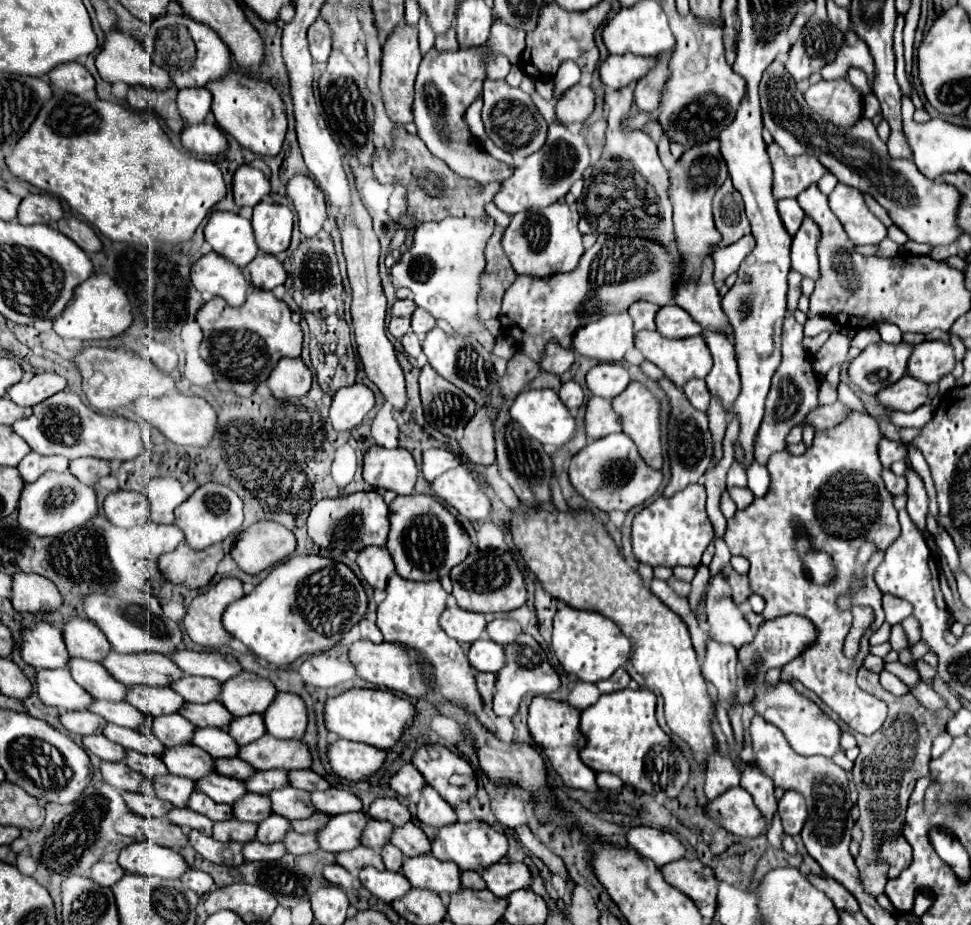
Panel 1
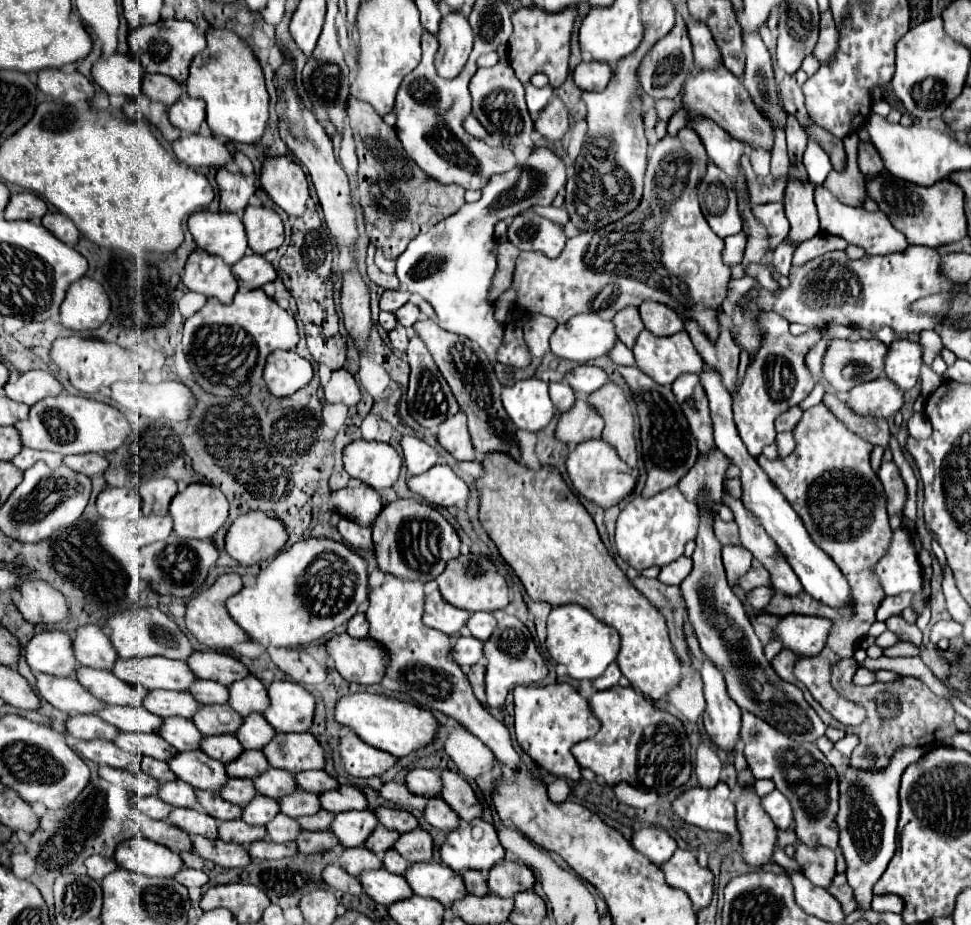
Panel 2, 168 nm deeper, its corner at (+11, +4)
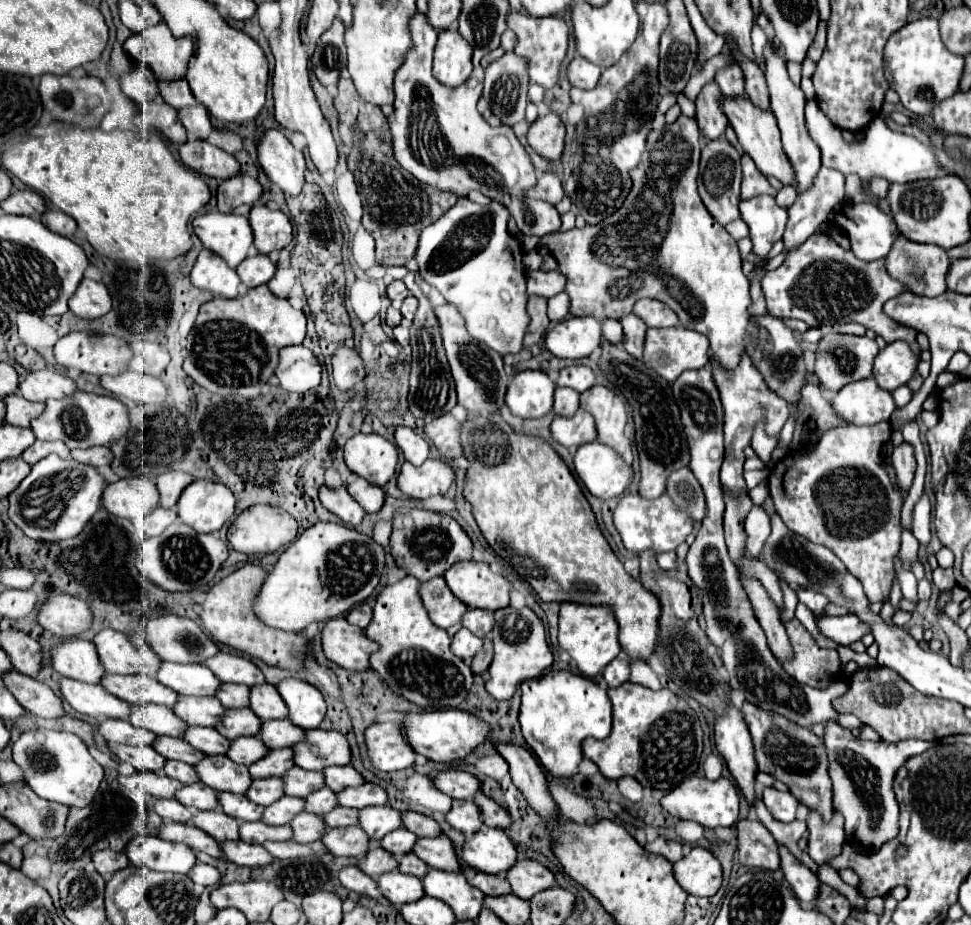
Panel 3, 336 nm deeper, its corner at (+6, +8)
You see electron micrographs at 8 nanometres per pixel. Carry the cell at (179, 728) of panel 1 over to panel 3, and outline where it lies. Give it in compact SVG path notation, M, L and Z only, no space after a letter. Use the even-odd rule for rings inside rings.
M192 725L186 729L184 739L206 755L226 755L226 751L230 749L230 739L226 739L216 729L210 729L210 727Z

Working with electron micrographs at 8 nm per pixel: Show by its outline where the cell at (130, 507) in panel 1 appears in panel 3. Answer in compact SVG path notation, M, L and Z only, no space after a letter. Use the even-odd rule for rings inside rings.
M146 475L126 477L106 485L102 493L102 505L108 513L122 519L146 517L158 505L160 493L156 483Z

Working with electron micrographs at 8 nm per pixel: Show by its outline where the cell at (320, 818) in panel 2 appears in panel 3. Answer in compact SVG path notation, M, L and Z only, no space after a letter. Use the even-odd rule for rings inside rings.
M336 807L334 811L326 813L322 817L328 827L348 827L348 825L358 825L358 811L348 809L348 807Z

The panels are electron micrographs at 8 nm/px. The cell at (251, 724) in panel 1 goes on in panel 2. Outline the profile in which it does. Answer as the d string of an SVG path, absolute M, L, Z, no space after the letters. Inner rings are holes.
M251 713L243 717L243 723L235 733L245 749L261 749L261 745L267 745L273 735L273 729L269 729L269 723L261 717L261 713Z

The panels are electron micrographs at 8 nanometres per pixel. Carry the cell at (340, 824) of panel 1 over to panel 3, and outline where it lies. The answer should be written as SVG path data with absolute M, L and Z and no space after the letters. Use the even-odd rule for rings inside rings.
M390 805L384 807L368 807L360 811L360 827L374 839L382 839L386 833L402 827L400 811Z

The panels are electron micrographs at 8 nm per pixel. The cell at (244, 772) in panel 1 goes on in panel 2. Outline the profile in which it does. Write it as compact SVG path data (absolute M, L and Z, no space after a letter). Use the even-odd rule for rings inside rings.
M243 751L237 759L225 765L229 777L255 777L267 769L267 761L261 751Z

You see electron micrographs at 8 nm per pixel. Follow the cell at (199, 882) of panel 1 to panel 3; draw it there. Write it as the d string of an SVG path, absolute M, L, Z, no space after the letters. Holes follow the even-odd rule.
M196 863L188 877L194 881L194 883L200 883L200 885L218 885L220 883L220 871L212 865L204 865L204 863Z

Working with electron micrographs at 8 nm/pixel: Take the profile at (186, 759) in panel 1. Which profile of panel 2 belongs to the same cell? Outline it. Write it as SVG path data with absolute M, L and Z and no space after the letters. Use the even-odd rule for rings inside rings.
M199 749L193 751L181 751L169 757L167 761L169 769L189 785L197 789L209 789L217 791L219 785L227 781L225 765L217 759L211 759L209 755L201 753Z

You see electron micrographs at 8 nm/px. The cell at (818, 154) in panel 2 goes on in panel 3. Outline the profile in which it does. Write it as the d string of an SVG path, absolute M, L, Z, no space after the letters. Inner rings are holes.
M814 99L806 103L806 125L822 151L822 163L826 167L838 169L844 175L864 175L866 171L866 183L870 183L872 177L884 177L890 183L910 183L918 179L934 179L940 175L934 151L928 145L910 135L892 131L882 119L874 119L866 127L866 147L862 143L846 143L842 131L830 123L830 119L818 109L818 103Z

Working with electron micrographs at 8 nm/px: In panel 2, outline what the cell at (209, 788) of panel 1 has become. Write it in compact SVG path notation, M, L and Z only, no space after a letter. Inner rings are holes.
M227 779L225 785L219 787L219 797L223 797L225 801L231 801L233 805L245 805L253 799L253 795L257 793L253 789L253 781L251 779Z

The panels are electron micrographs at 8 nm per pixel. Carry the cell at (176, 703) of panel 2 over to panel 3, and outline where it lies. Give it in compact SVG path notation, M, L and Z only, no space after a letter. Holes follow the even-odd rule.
M180 697L174 713L178 713L188 725L216 727L226 709L216 697Z

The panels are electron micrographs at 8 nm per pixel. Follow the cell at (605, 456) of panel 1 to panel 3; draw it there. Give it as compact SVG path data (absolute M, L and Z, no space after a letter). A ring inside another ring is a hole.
M598 441L580 445L574 457L574 469L584 483L584 487L594 497L616 497L620 495L632 479L632 467L614 453L608 445Z

